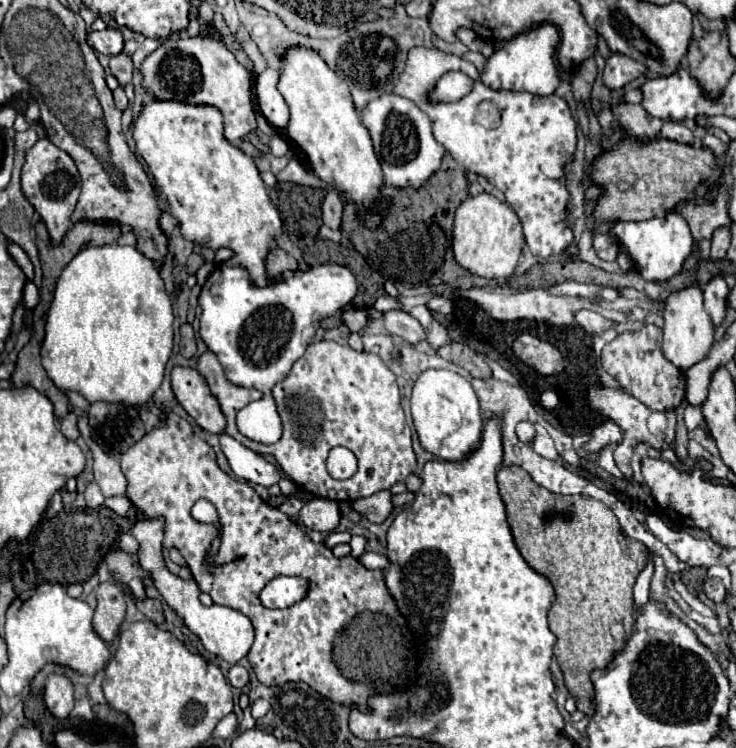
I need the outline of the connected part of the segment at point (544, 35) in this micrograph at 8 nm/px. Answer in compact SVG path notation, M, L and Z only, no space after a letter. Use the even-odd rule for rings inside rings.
M541 24L537 28L521 32L521 36L511 38L487 58L479 74L479 80L495 90L525 90L539 96L553 94L561 84L557 60L555 60L555 52L559 44L557 36L559 32L553 24Z

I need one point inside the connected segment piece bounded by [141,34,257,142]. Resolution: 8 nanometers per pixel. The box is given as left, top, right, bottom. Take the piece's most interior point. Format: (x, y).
(201, 70)

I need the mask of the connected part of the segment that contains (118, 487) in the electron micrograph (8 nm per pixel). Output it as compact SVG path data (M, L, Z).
M86 413L78 417L78 428L92 452L93 474L95 474L95 482L99 484L103 496L107 496L107 498L109 496L127 496L127 480L121 472L119 460L109 456L107 452L103 452L99 444L95 442Z

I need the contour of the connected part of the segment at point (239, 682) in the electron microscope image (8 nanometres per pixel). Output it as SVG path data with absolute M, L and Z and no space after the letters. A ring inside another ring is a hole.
M233 664L231 666L231 670L229 670L229 682L231 682L231 686L235 686L235 688L245 688L247 686L247 682L249 682L249 672L241 666L241 664Z

